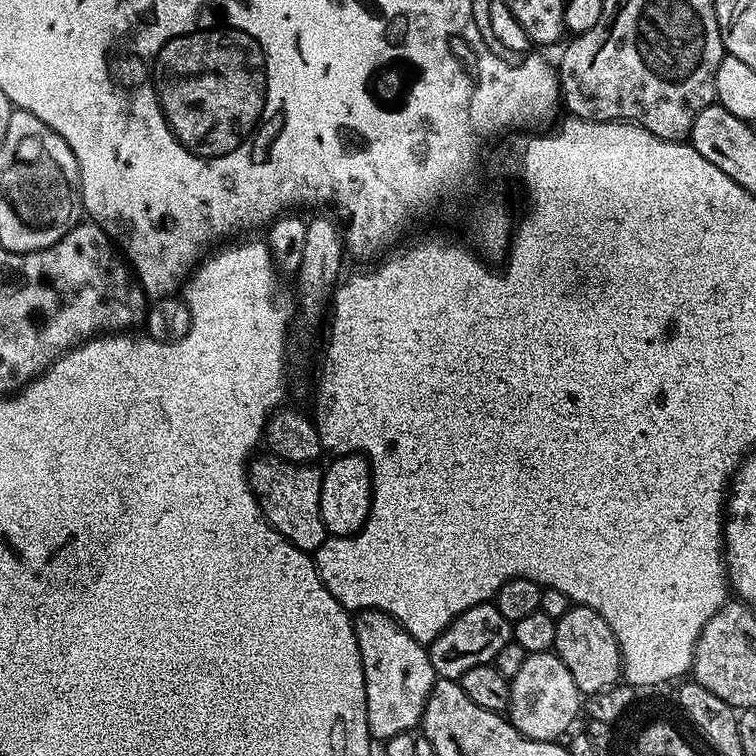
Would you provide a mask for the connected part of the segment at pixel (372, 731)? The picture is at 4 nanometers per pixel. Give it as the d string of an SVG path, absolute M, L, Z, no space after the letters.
M364 610L355 617L356 641L362 658L362 670L366 682L366 718L368 719L368 735L376 742L387 742L395 736L411 733L412 727L419 725L424 718L424 708L428 704L428 696L436 685L437 674L432 665L429 649L417 642L411 634L400 627L391 616L384 612Z

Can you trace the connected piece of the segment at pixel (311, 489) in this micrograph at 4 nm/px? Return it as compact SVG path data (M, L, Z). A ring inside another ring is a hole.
M257 459L248 473L248 482L252 485L260 509L272 527L278 529L295 548L309 554L315 553L326 539L326 529L320 517L321 473L315 472L317 469L312 466L267 459Z

